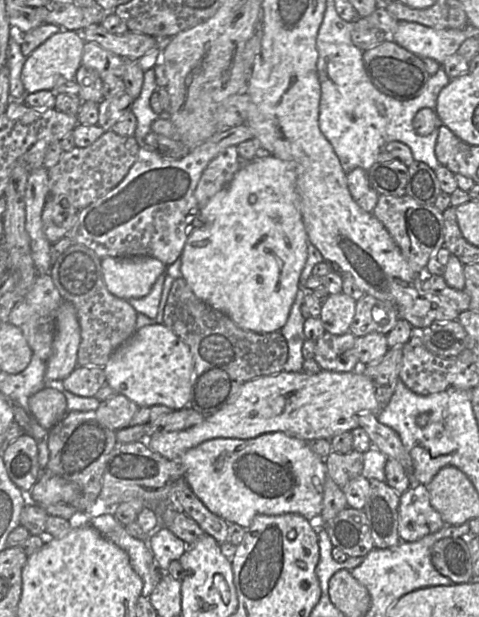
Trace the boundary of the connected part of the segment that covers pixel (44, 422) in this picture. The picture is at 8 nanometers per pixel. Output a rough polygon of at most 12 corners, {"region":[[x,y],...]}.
{"region":[[44,387],[28,399],[49,430],[66,413],[63,394]]}

